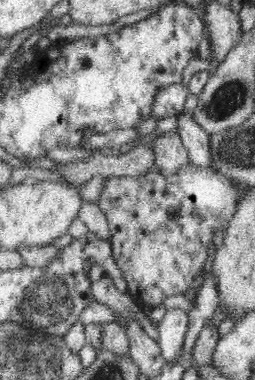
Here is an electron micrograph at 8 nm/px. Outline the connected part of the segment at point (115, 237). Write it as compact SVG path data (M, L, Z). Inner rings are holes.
M189 163L170 176L163 175L155 164L141 177L107 177L97 204L106 215L112 257L122 271L128 294L144 309L161 306L169 296L185 294L207 265L215 231L226 229L238 202L231 179L221 171Z

